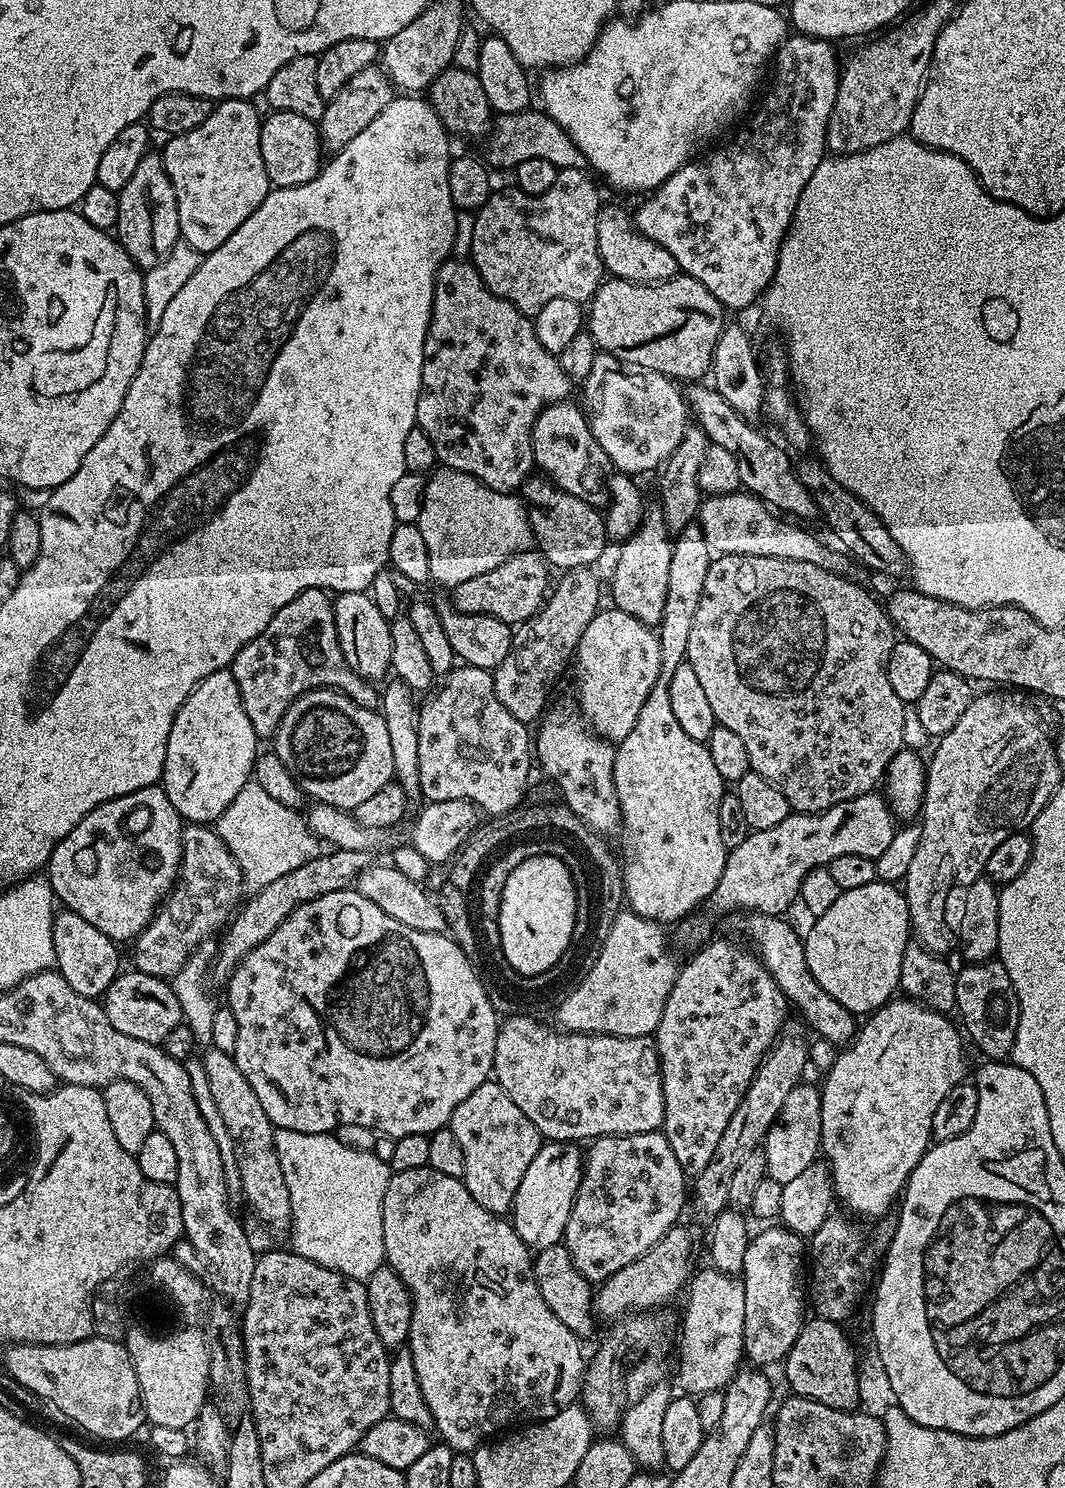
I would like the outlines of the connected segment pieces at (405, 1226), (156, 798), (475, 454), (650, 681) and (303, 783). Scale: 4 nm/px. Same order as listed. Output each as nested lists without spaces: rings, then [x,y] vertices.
[[[433,1168],[418,1170],[402,1170],[392,1172],[388,1178],[386,1194],[382,1198],[382,1234],[384,1235],[384,1258],[387,1267],[396,1271],[398,1278],[406,1282],[412,1295],[412,1317],[408,1331],[407,1347],[414,1358],[414,1371],[418,1374],[418,1386],[422,1386],[422,1398],[426,1398],[426,1406],[430,1406],[430,1414],[434,1414],[435,1431],[440,1432],[439,1439],[452,1449],[453,1453],[473,1453],[481,1444],[493,1439],[495,1428],[508,1430],[525,1422],[539,1422],[554,1418],[562,1410],[573,1407],[582,1392],[586,1352],[580,1349],[581,1337],[576,1336],[546,1306],[542,1294],[538,1290],[536,1275],[532,1269],[533,1253],[518,1238],[511,1223],[503,1215],[486,1210],[474,1202],[470,1190],[466,1190],[461,1178],[450,1178],[450,1174],[438,1174]]]
[[[153,786],[134,790],[122,798],[114,798],[86,814],[48,859],[46,875],[52,895],[65,909],[86,918],[90,926],[102,930],[111,940],[135,941],[159,913],[167,895],[180,875],[180,855],[184,852],[185,821],[180,819],[174,802],[164,793],[163,787]]]
[[[449,258],[445,260],[444,265],[436,272],[432,317],[426,334],[422,386],[418,394],[418,410],[416,411],[416,427],[423,430],[426,438],[430,438],[437,461],[445,468],[453,468],[459,472],[470,474],[474,478],[478,478],[488,488],[499,492],[515,493],[517,490],[523,489],[524,483],[530,479],[534,472],[532,462],[534,422],[543,408],[548,408],[552,404],[565,403],[571,397],[568,395],[571,394],[572,388],[574,388],[574,381],[566,374],[566,370],[562,370],[558,357],[547,352],[542,346],[542,342],[538,342],[535,323],[529,317],[521,314],[510,302],[493,294],[482,282],[478,270],[467,259]]]
[[[615,606],[601,607],[582,631],[574,655],[575,666],[580,683],[575,699],[584,719],[605,740],[619,742],[634,730],[638,713],[658,682],[662,666],[659,635],[649,625],[638,622],[634,614],[626,614]]]
[[[315,688],[298,697],[282,714],[274,743],[276,755],[305,797],[322,804],[355,810],[394,780],[393,751],[381,713],[358,706],[335,688]]]

